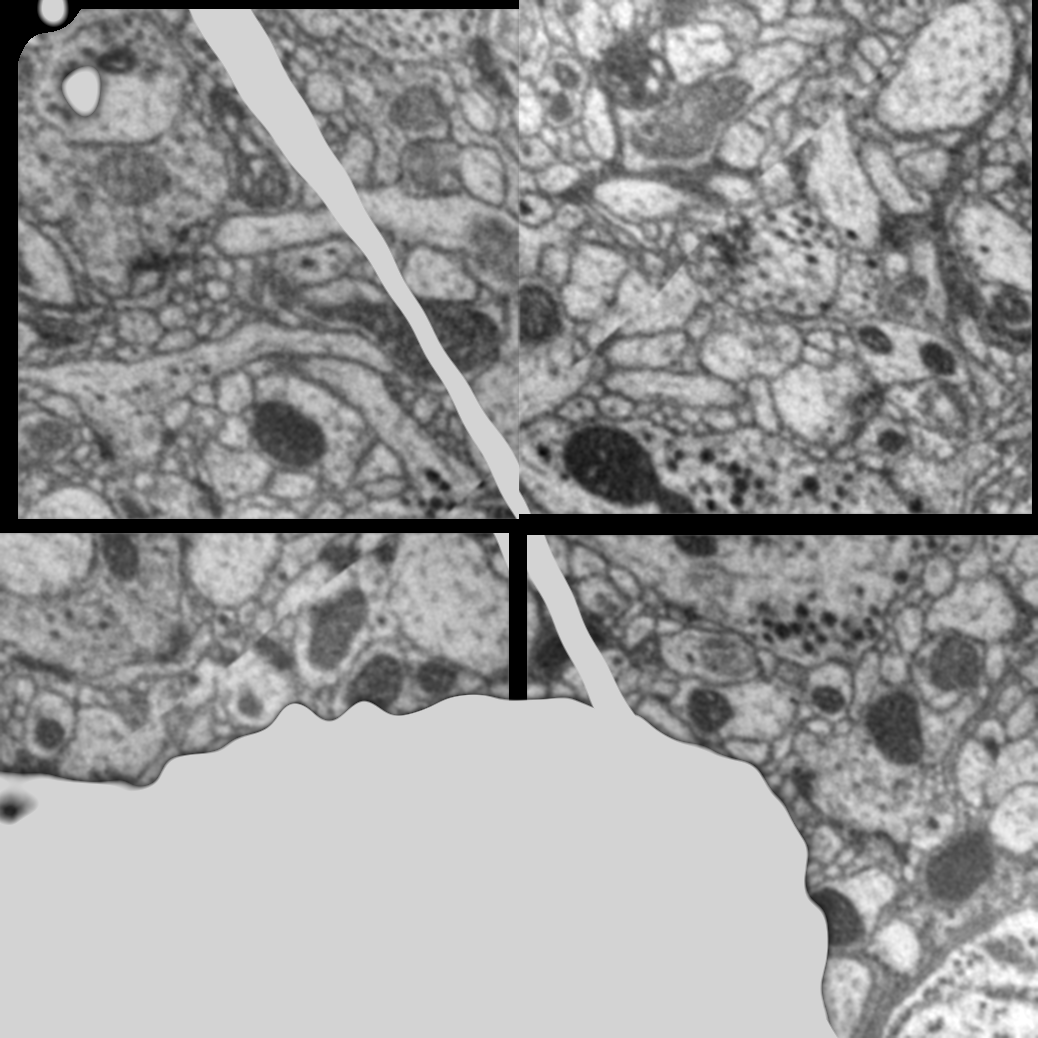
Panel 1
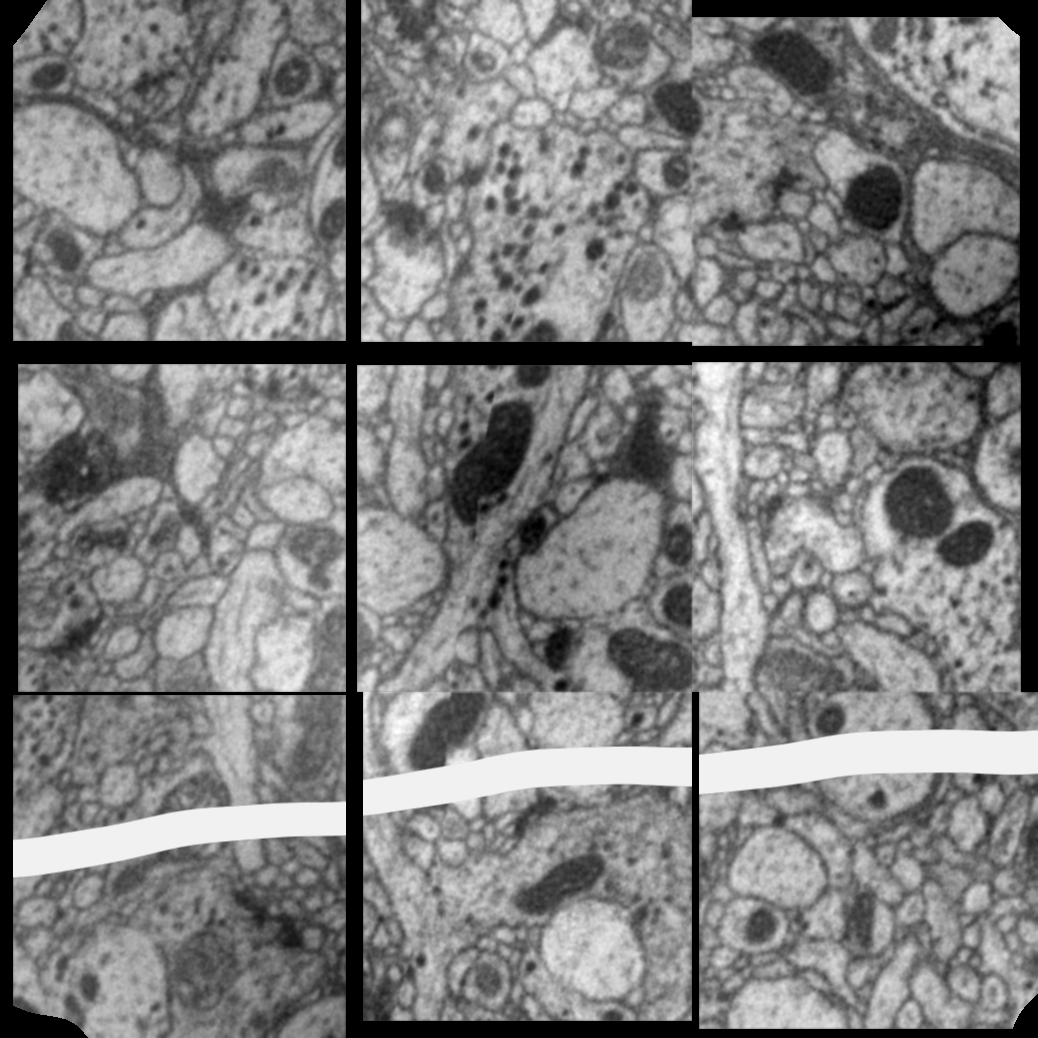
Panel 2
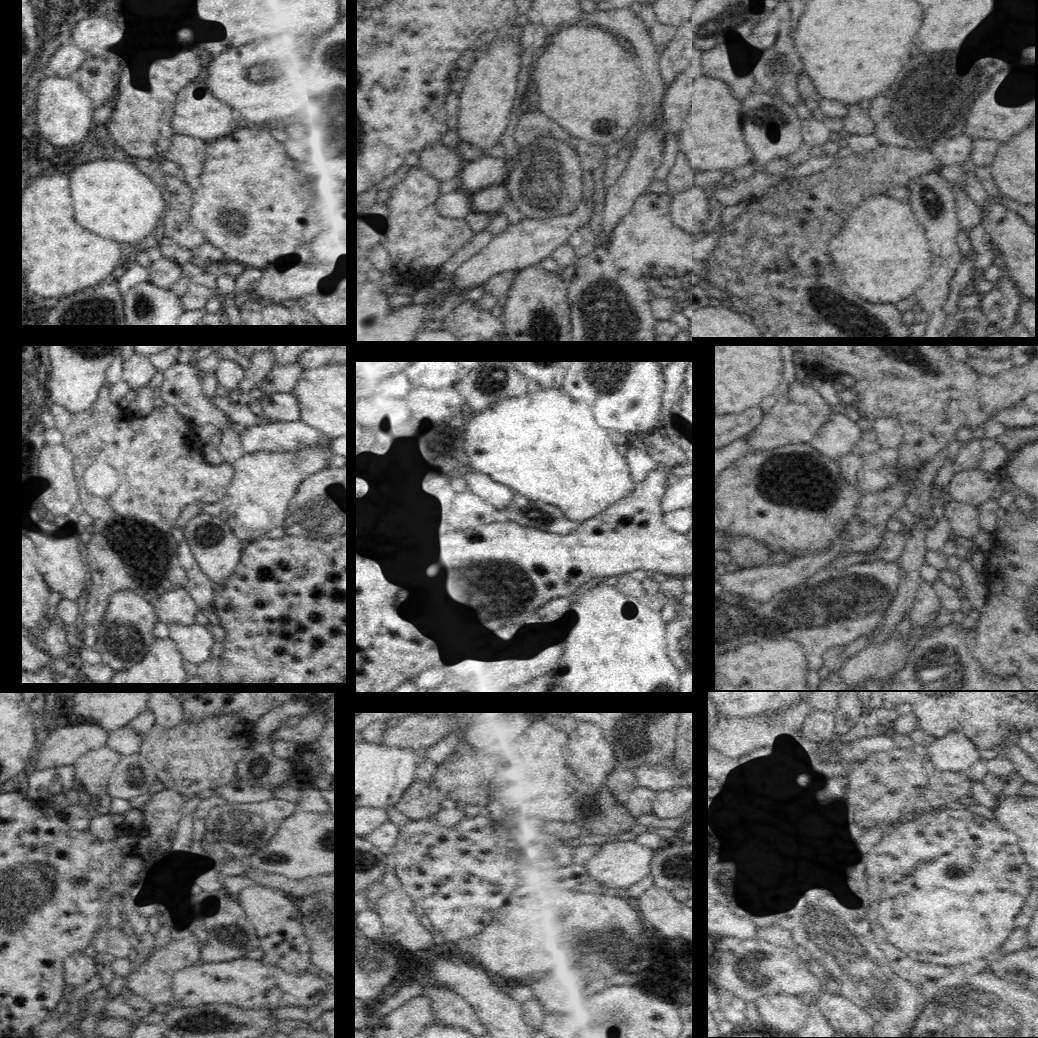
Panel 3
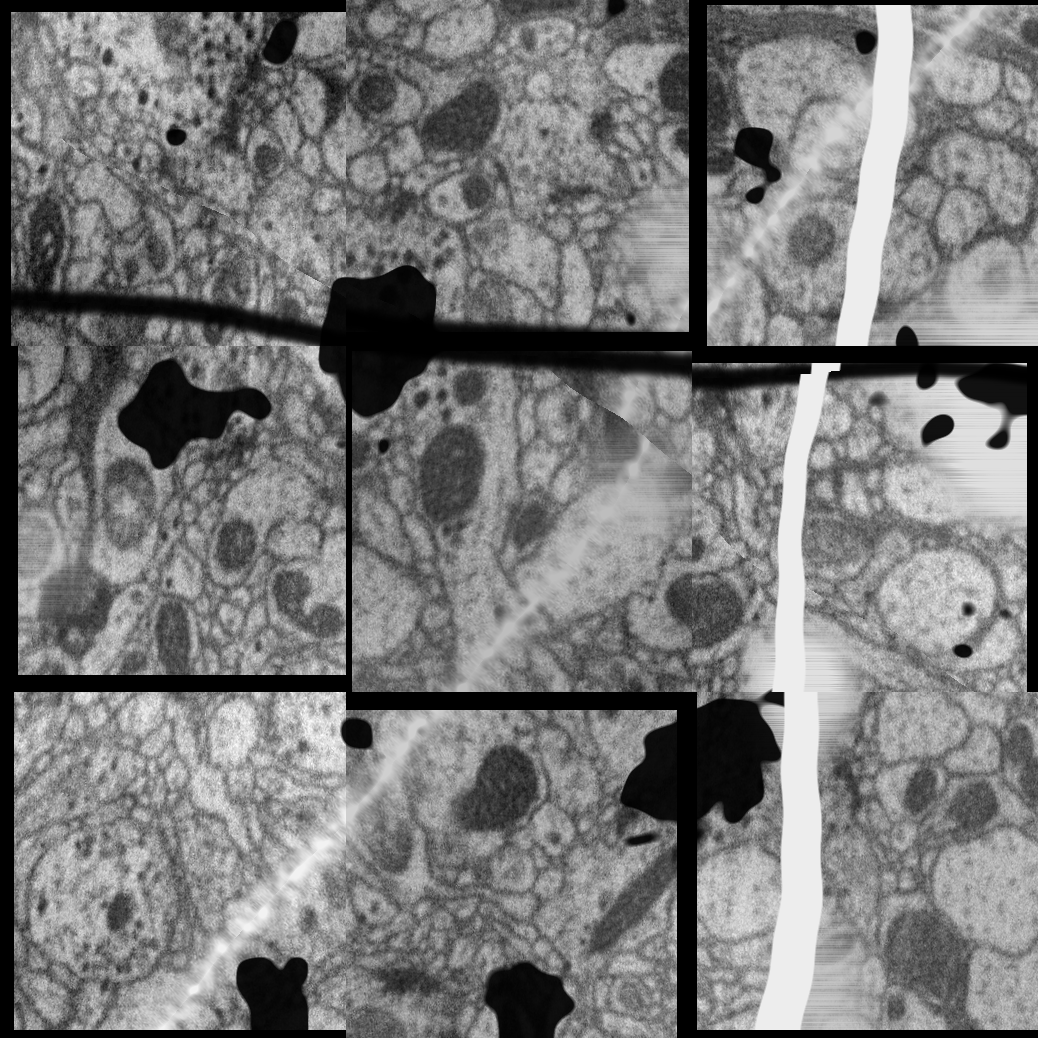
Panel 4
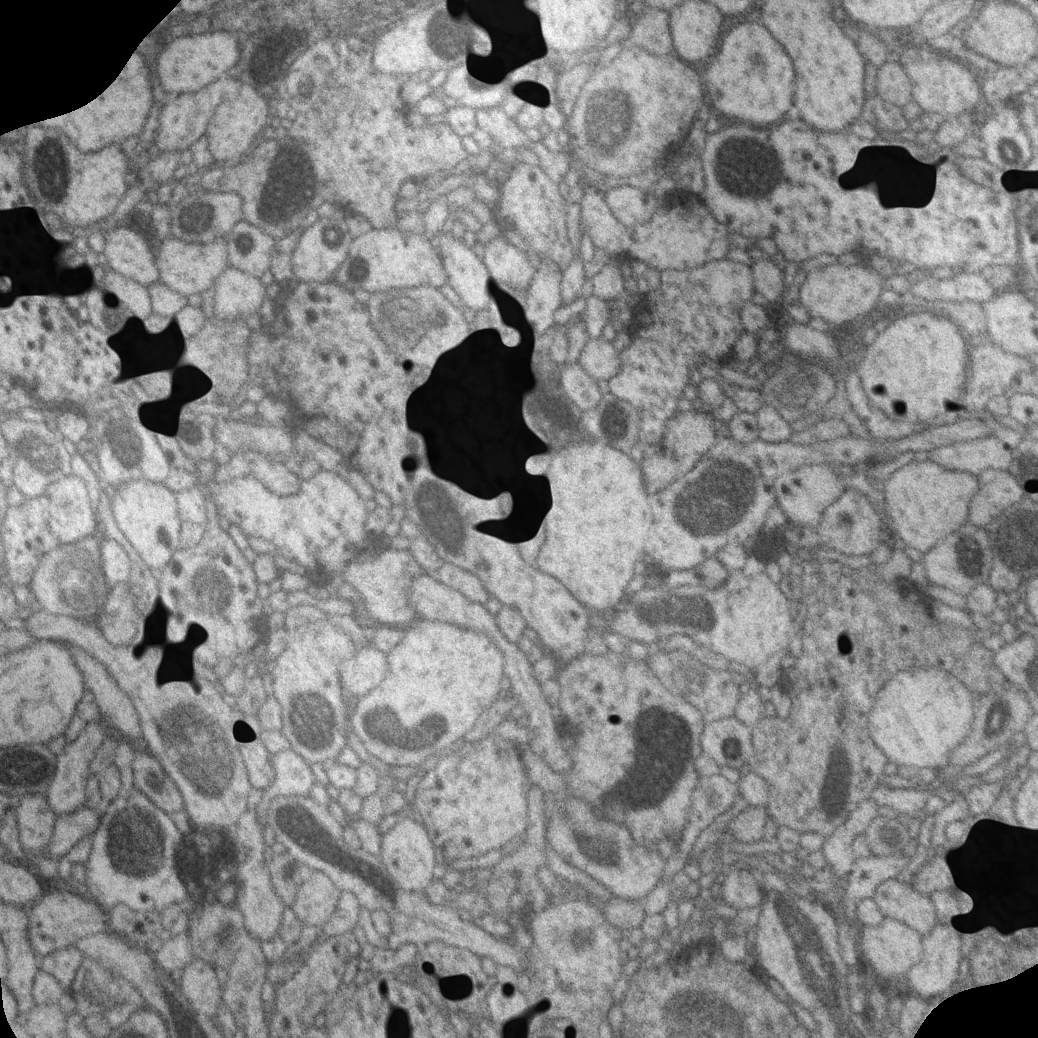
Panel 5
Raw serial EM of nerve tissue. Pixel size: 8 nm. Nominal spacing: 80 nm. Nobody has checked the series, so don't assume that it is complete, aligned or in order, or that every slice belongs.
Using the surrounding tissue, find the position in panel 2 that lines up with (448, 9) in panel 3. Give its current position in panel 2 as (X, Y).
(980, 663)

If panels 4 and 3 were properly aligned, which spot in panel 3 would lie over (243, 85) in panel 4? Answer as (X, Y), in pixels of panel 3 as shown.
(69, 810)

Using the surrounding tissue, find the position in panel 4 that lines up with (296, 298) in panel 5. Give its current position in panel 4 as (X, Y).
(409, 221)

